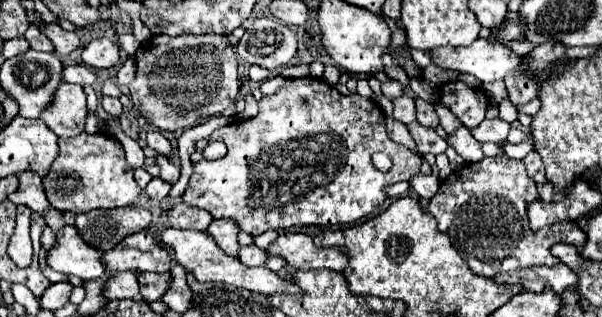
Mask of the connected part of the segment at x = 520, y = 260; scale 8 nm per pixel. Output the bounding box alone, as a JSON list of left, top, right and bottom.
[428,154,586,278]

